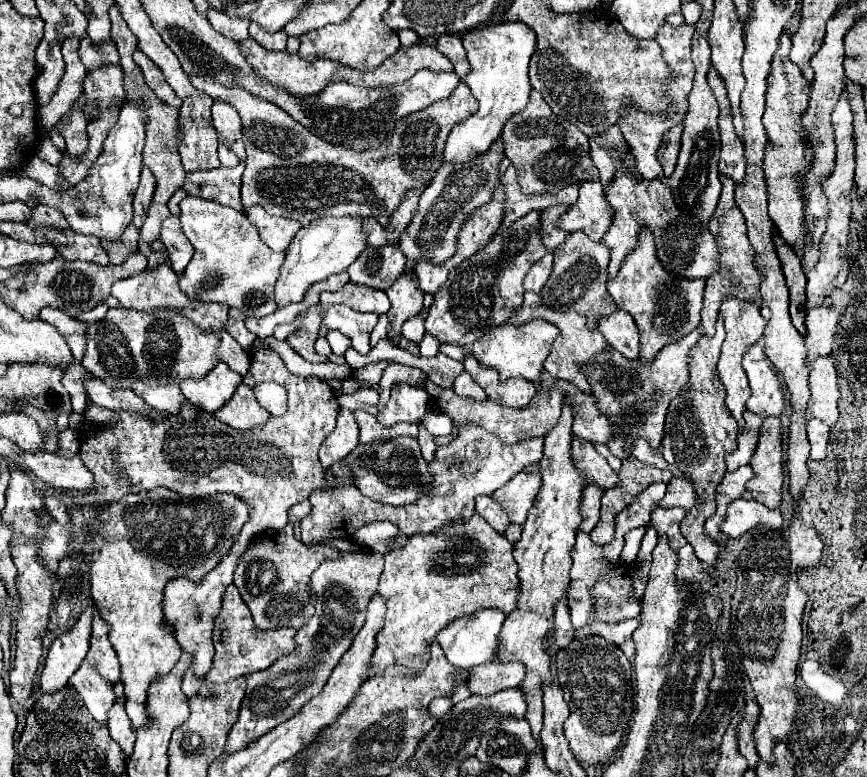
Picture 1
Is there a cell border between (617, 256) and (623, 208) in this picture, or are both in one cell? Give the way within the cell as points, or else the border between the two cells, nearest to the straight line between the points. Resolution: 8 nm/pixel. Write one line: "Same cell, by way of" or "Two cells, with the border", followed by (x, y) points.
Same cell, by way of (625, 232)

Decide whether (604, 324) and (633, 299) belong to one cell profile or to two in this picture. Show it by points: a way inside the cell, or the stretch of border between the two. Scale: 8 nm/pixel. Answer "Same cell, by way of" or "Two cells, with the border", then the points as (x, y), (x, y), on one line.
Two cells, with the border (617, 309), (625, 310), (628, 314), (631, 314), (638, 327), (639, 359)

